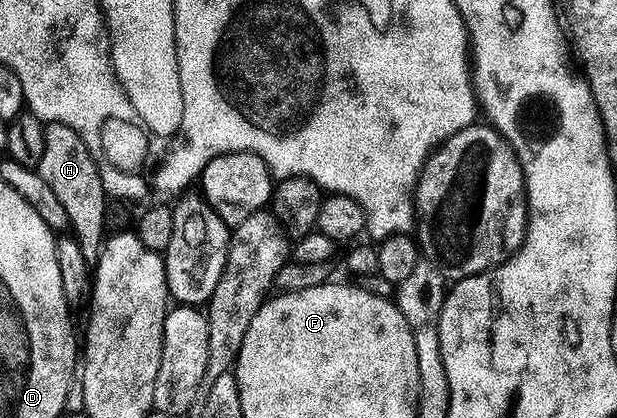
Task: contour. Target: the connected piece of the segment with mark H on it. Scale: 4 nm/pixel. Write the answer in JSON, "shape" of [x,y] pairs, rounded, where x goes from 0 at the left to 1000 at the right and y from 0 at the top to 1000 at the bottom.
{"shape":[[[78,292],[71,299],[70,313],[73,364],[66,364],[62,416],[79,440],[94,483],[105,498],[113,557],[131,593],[131,603],[144,622],[159,620],[160,600],[167,596],[170,577],[167,538],[173,531],[173,483],[177,486],[167,423],[160,419],[160,404],[144,354],[138,354],[131,325],[125,325],[118,306],[97,292]]]}

